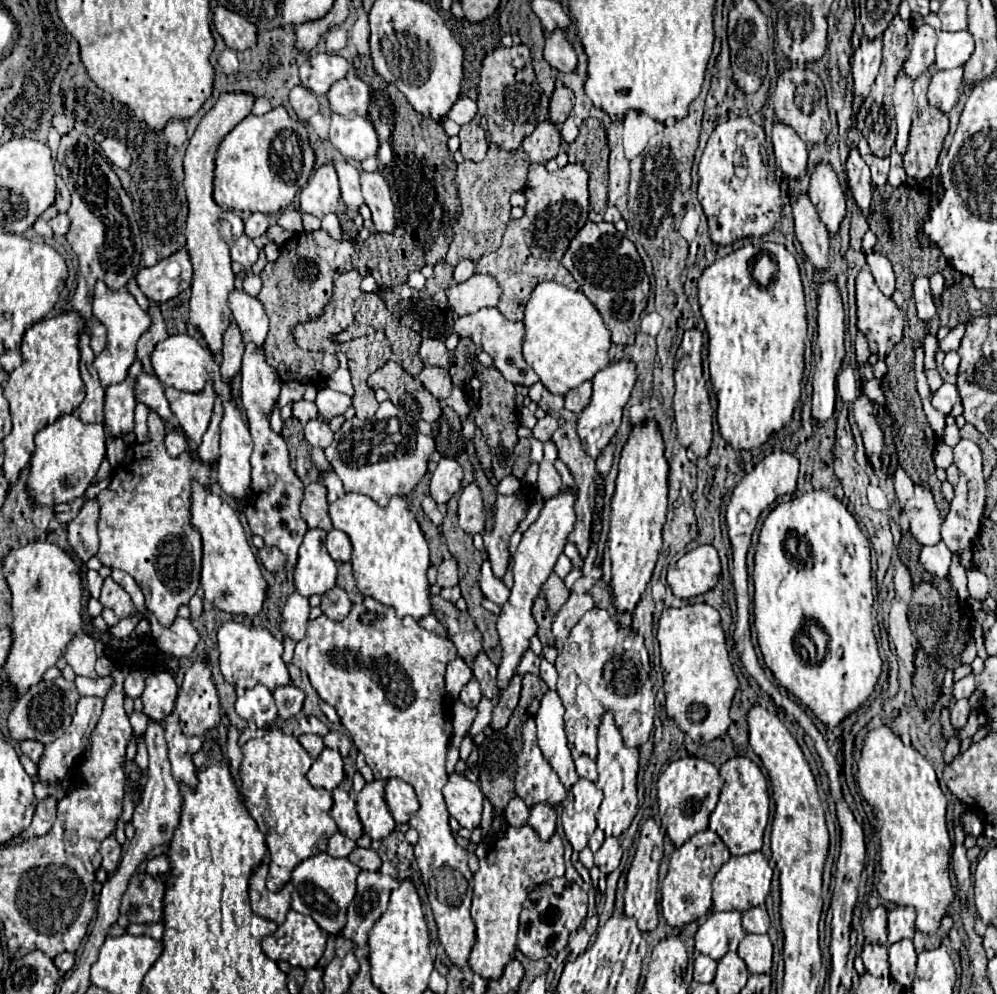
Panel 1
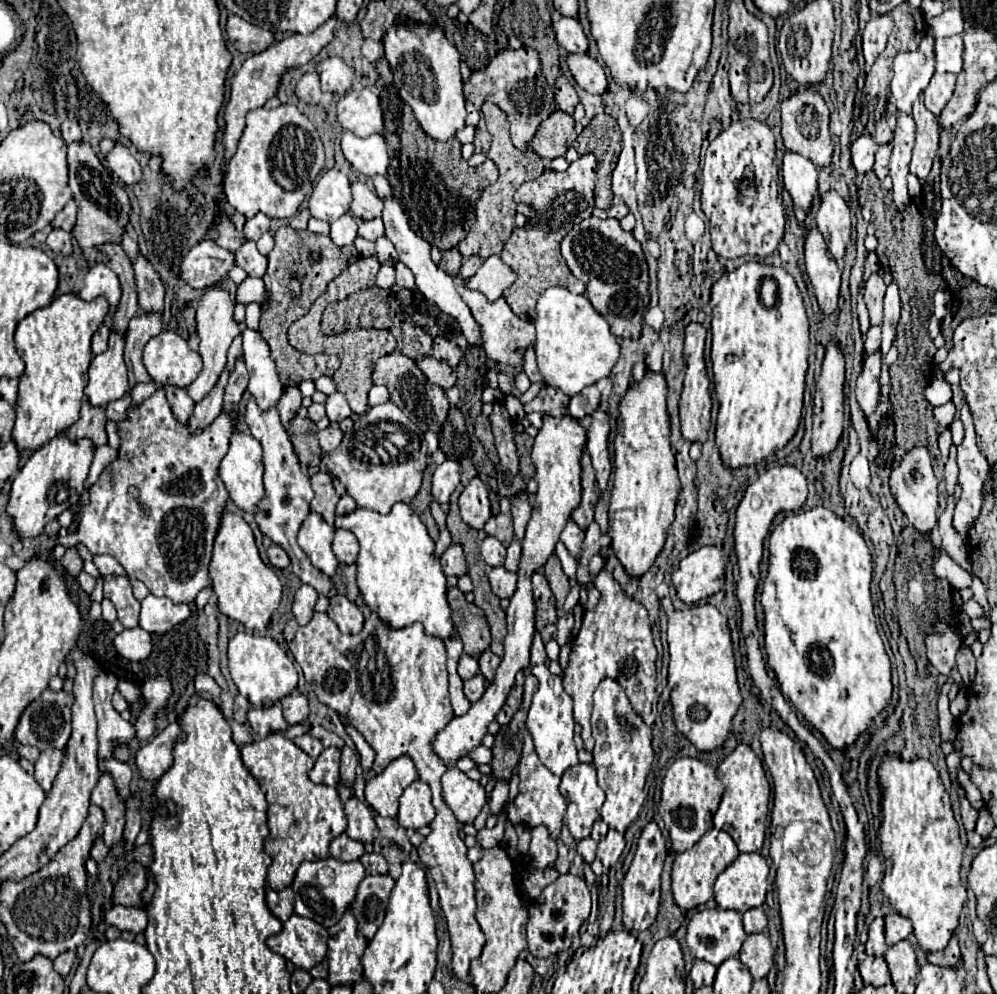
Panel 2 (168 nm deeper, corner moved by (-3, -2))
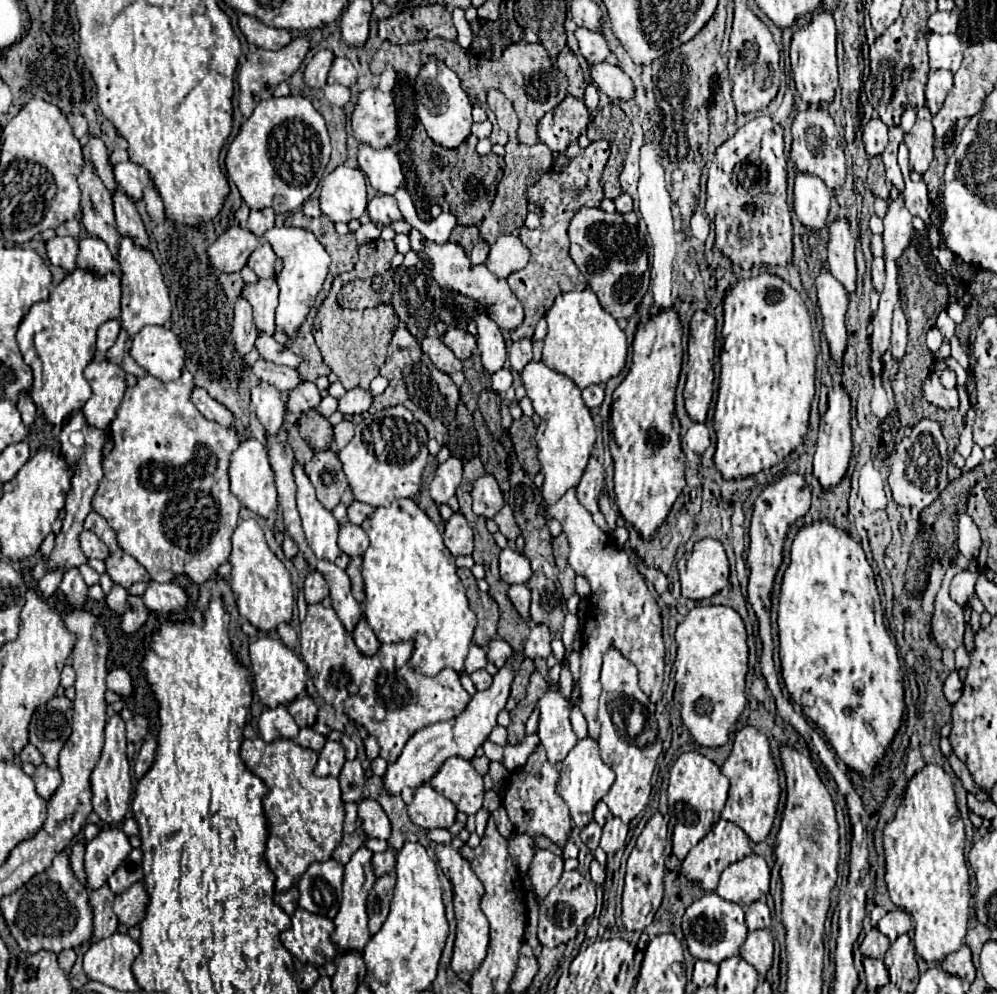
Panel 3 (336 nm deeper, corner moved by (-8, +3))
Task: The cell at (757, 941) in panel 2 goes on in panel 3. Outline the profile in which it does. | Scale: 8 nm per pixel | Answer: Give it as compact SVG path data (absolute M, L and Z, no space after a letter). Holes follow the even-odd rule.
M768 930L748 932L748 938L740 948L740 956L748 964L752 964L760 976L766 976L766 972L770 970L772 952L774 952L774 938Z

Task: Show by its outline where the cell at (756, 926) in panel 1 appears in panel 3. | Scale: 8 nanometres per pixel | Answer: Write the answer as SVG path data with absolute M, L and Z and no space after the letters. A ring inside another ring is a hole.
M756 900L746 908L746 926L748 930L770 928L770 910L766 900Z

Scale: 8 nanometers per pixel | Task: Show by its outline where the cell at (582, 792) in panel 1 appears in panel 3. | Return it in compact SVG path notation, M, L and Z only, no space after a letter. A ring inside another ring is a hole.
M590 736L578 740L578 744L570 750L566 760L562 762L562 772L560 772L560 780L558 780L558 794L568 804L572 822L578 828L584 828L592 820L596 802L602 800L602 796L610 790L612 784L614 784L614 770L610 766L606 766L604 760L600 758L598 742Z

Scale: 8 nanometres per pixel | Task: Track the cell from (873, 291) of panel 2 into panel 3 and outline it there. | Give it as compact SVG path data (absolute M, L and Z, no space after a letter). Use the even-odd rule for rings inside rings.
M874 258L872 260L872 284L878 292L884 288L884 258Z

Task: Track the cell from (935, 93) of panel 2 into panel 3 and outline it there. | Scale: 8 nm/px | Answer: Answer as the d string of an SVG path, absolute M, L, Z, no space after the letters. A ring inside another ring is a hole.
M936 70L928 74L928 84L926 84L926 106L932 114L936 114L952 90L952 72L946 70Z

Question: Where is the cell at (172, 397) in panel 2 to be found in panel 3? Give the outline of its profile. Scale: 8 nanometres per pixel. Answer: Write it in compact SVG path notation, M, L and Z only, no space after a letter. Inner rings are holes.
M194 388L194 392L192 392L192 402L194 402L196 408L202 412L204 418L222 424L224 428L232 428L232 426L234 426L234 416L232 416L232 412L230 412L226 406L222 406L220 402L216 402L214 398L210 398L206 390Z

